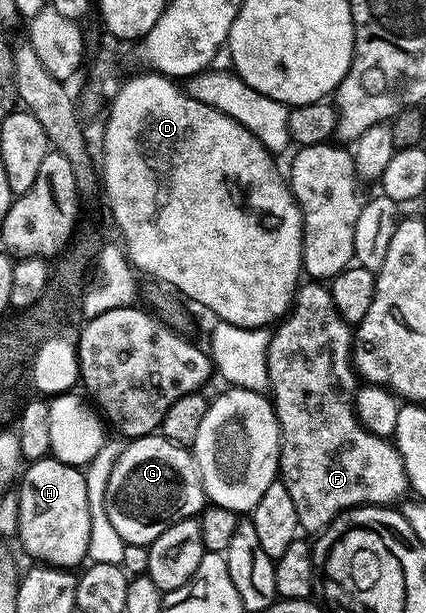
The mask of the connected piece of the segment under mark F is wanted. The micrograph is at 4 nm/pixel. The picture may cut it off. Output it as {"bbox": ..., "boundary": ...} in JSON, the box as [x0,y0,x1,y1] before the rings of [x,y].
{"bbox":[267,279,408,531],"boundary":[[[314,279],[299,284],[290,312],[273,330],[267,353],[267,368],[270,371],[269,386],[271,392],[274,391],[274,414],[278,416],[278,426],[282,428],[282,446],[278,456],[280,480],[284,487],[288,487],[292,503],[296,503],[298,523],[303,530],[320,531],[338,514],[347,509],[357,509],[359,505],[387,506],[396,497],[401,498],[402,491],[408,487],[402,457],[397,449],[387,438],[369,433],[351,407],[351,357],[352,329],[335,311],[329,288]]]}

